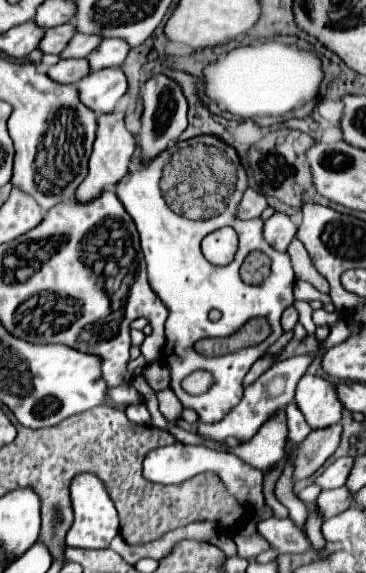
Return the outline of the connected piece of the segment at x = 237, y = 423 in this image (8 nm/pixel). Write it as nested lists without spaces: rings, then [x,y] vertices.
[[[295,356],[289,360],[283,360],[279,364],[273,364],[265,374],[261,374],[251,386],[245,388],[245,394],[241,398],[241,402],[227,414],[227,418],[223,418],[223,422],[217,422],[215,426],[197,426],[197,432],[201,436],[211,436],[211,438],[235,438],[237,442],[249,442],[251,436],[255,436],[257,428],[267,422],[267,418],[285,408],[293,396],[295,396],[295,386],[299,382],[299,378],[305,374],[307,366],[311,364],[313,356]]]

